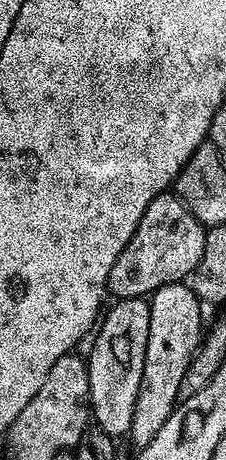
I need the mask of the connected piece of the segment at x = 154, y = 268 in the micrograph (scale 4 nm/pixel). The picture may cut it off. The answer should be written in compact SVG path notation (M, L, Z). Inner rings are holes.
M163 194L152 198L152 202L148 202L148 210L144 210L130 239L136 242L132 262L130 262L132 292L146 298L157 288L185 281L186 277L182 272L190 276L186 268L193 273L190 264L197 266L194 260L200 260L203 257L207 229L204 228L198 232L202 226L204 225L182 205L182 201L177 196Z

